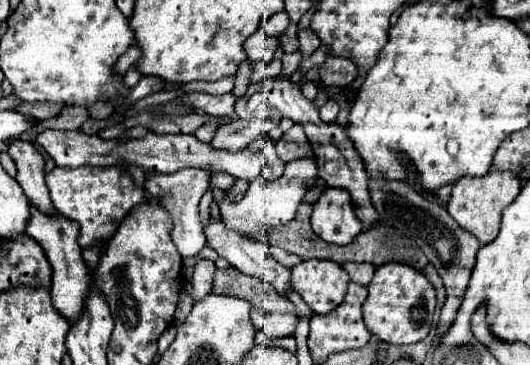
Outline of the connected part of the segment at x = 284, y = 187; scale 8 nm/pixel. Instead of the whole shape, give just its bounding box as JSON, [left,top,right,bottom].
[219,158,317,240]

